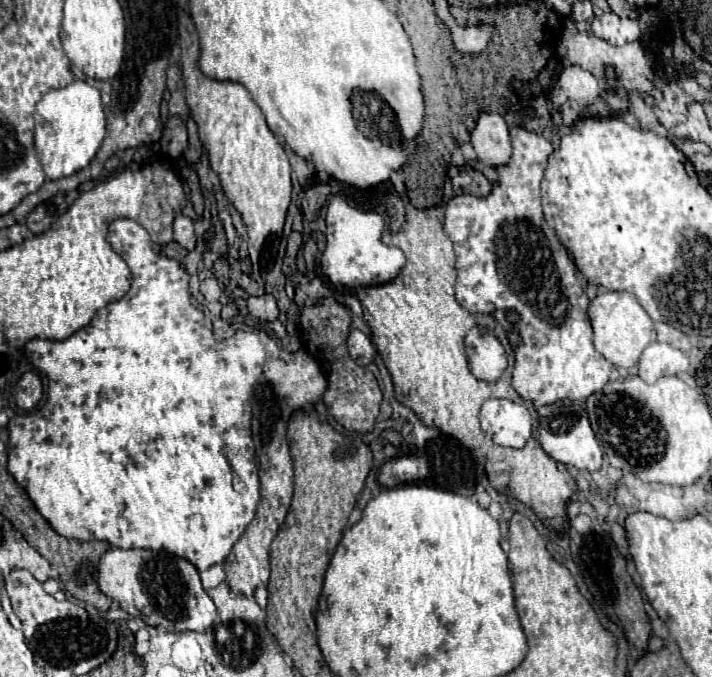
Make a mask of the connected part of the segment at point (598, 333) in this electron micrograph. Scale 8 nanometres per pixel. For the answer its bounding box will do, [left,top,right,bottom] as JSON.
[589,291,655,367]

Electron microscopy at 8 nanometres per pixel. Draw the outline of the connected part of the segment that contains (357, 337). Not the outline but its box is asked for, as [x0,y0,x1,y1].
[347,329,375,365]

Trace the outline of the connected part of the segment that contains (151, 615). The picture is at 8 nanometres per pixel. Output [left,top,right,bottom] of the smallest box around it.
[98,549,217,631]

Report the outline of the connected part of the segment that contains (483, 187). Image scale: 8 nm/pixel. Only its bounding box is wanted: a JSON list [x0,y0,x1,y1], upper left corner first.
[457,171,491,197]

